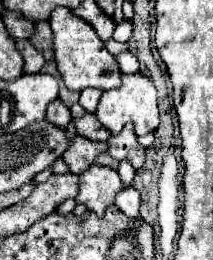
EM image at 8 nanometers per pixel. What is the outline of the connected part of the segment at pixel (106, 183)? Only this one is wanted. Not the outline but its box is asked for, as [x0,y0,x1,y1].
[76,164,126,216]

